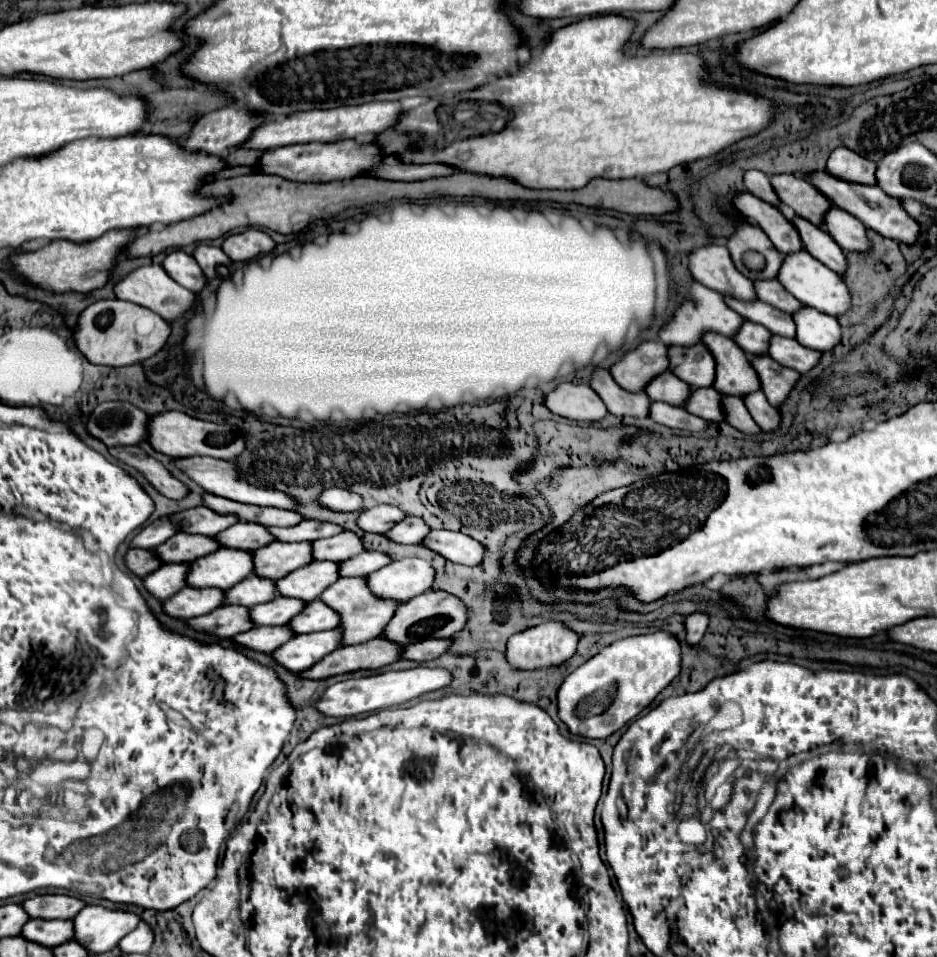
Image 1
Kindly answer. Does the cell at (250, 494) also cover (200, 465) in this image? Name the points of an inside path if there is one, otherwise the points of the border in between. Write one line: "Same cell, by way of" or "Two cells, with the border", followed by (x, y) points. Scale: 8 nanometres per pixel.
Same cell, by way of (247, 495), (223, 474)

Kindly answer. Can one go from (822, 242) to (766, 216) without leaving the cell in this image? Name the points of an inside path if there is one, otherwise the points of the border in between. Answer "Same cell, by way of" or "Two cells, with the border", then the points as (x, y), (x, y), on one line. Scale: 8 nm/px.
Two cells, with the border (791, 222), (793, 223), (793, 226), (797, 228), (797, 232), (799, 232), (800, 239), (802, 240), (802, 247)

